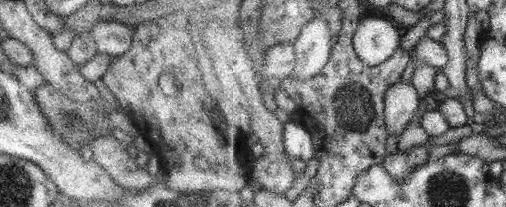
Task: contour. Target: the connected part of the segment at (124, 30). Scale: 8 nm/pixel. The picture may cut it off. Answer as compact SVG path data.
M100 22L90 29L98 54L122 55L130 49L133 28L122 22Z

